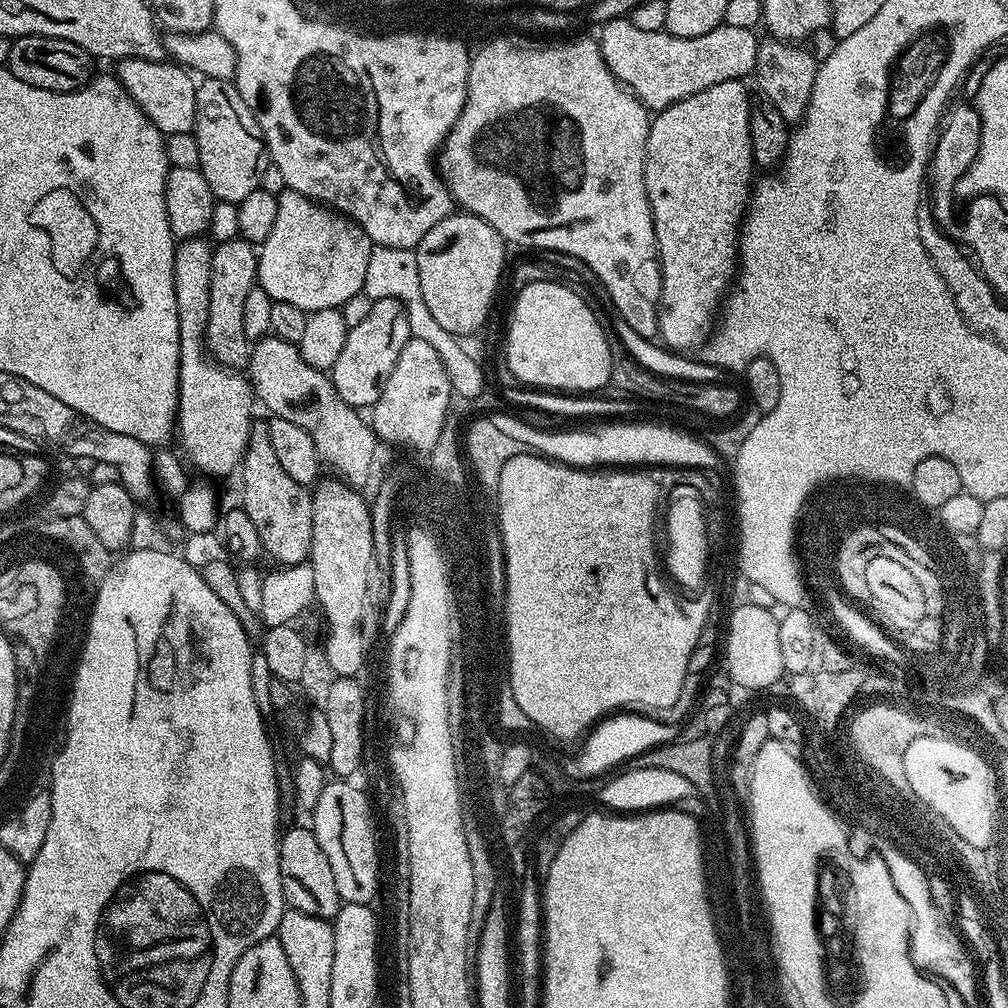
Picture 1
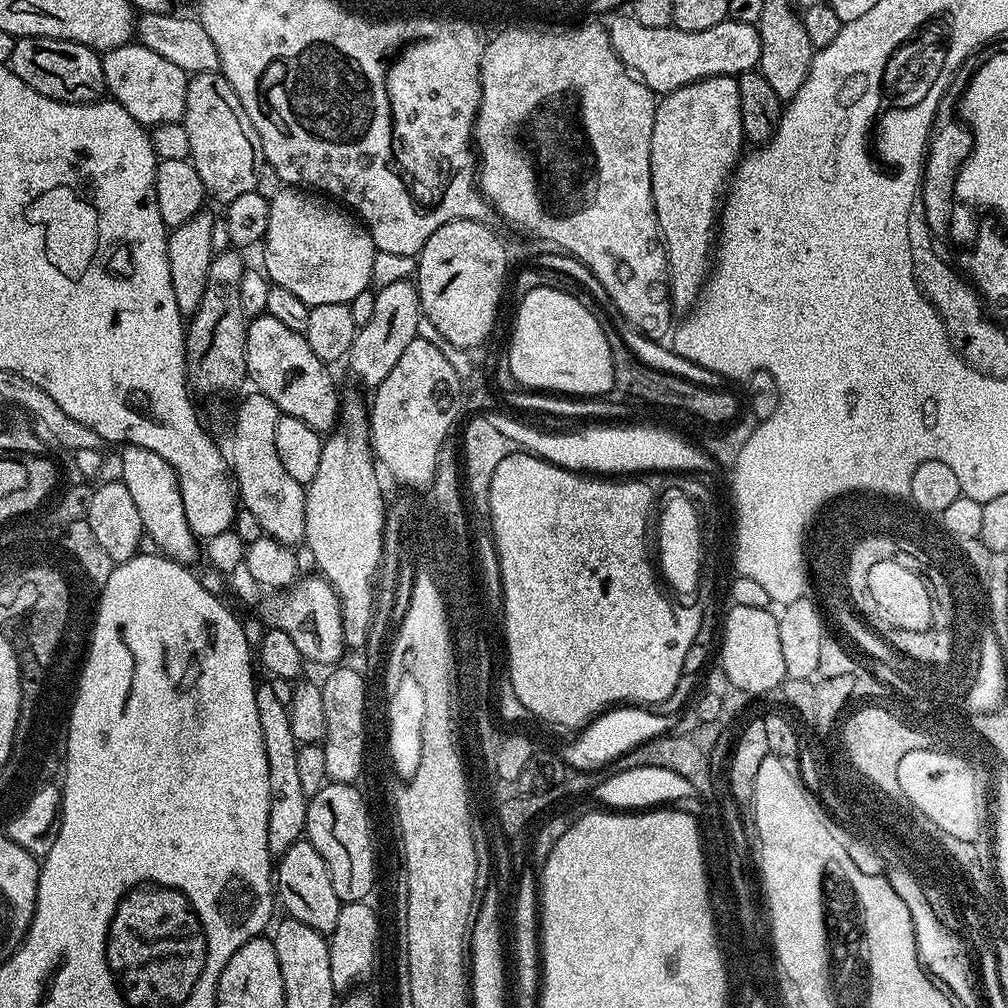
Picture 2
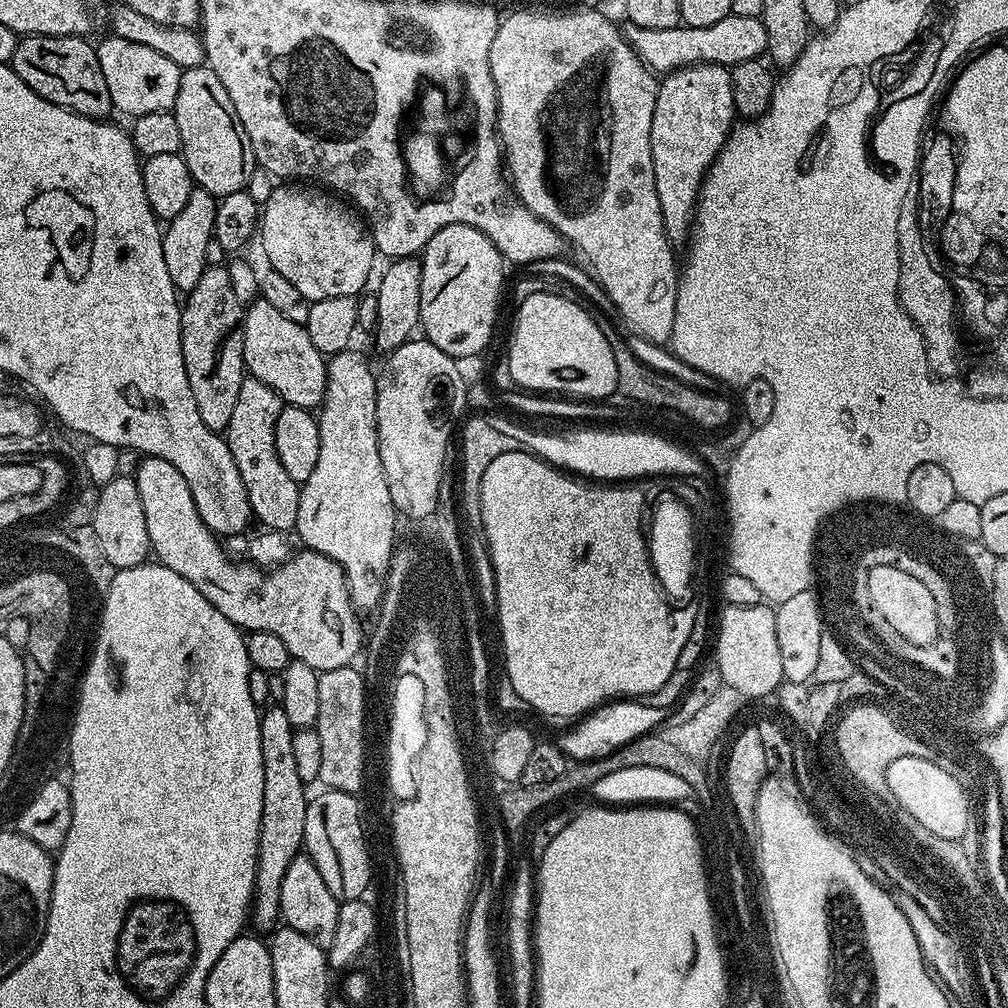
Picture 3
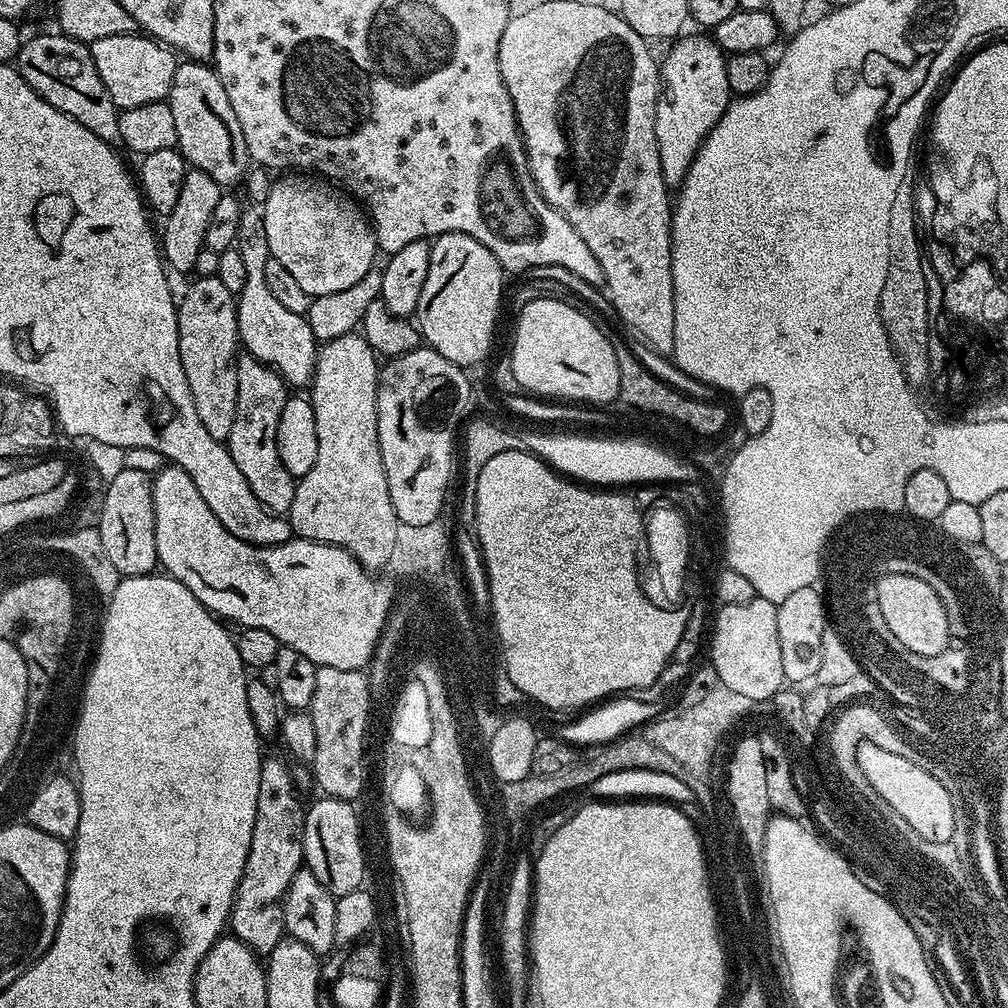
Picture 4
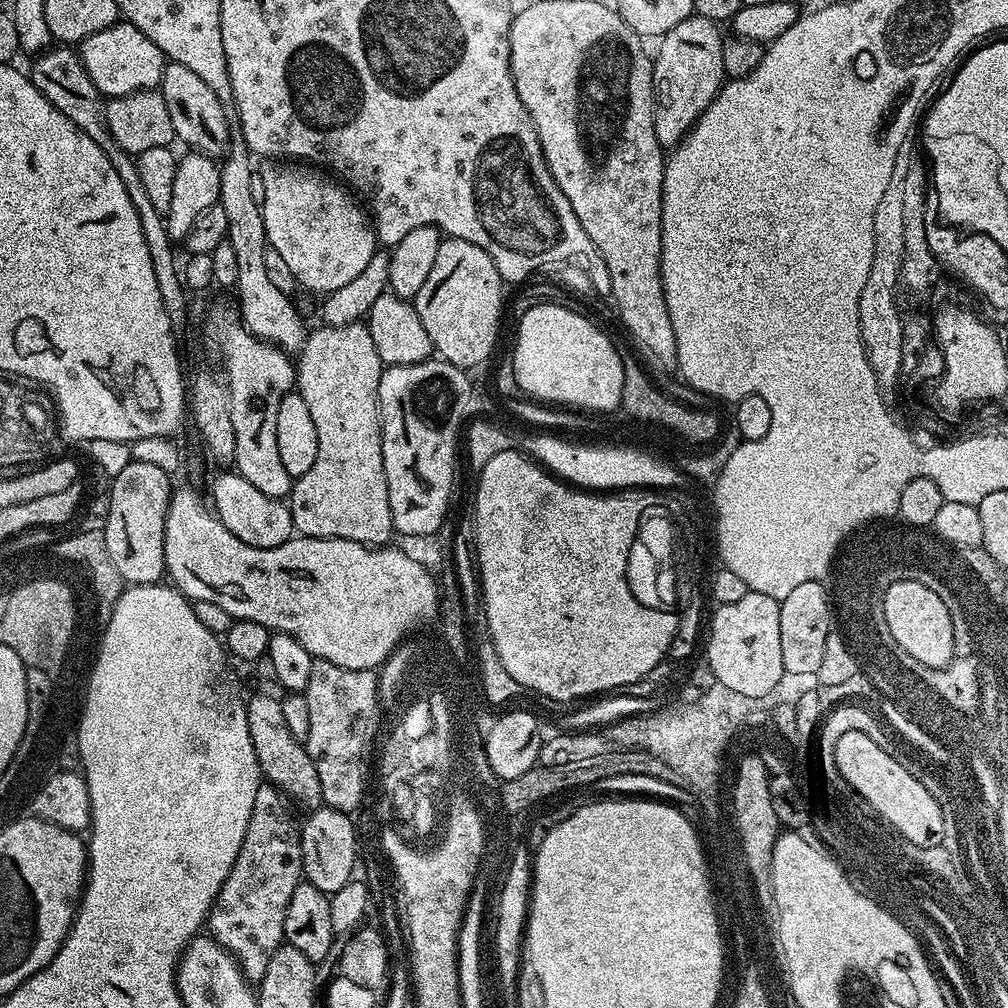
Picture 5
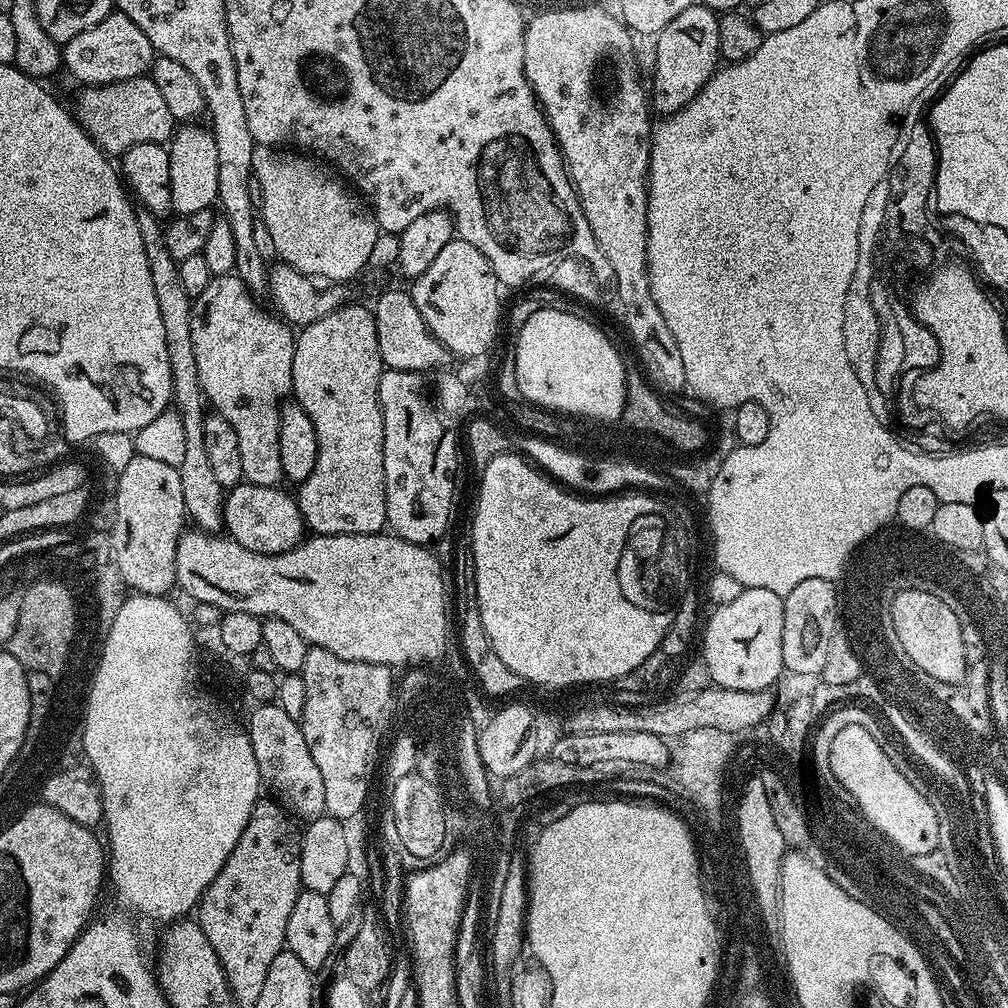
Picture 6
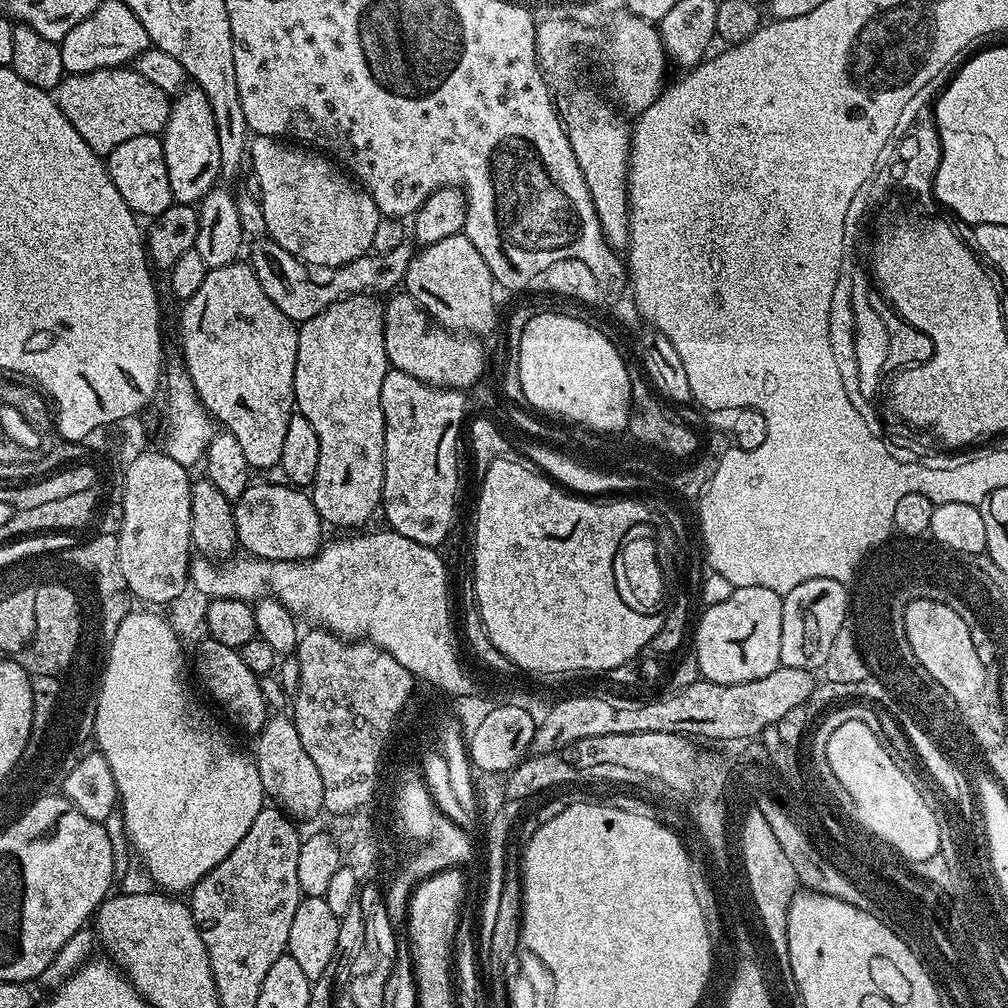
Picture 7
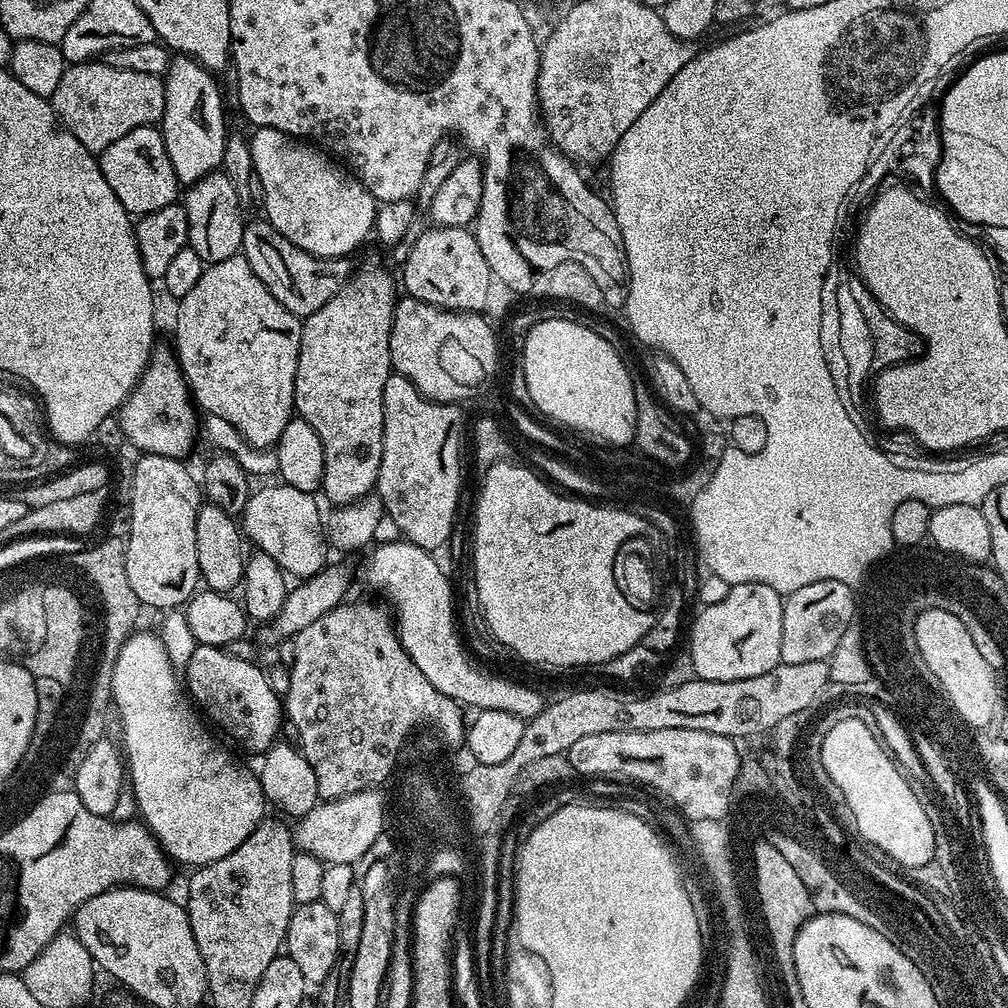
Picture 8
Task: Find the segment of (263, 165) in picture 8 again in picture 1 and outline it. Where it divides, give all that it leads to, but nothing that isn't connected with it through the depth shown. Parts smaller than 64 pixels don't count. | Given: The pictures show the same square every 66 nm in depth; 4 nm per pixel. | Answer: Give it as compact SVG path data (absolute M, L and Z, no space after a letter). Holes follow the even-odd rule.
M291 190L277 195L278 218L274 218L274 230L259 245L256 257L258 287L270 294L272 301L290 302L303 312L317 312L327 308L344 307L354 294L364 291L366 268L369 265L373 242L356 221L344 214L337 214L331 207Z

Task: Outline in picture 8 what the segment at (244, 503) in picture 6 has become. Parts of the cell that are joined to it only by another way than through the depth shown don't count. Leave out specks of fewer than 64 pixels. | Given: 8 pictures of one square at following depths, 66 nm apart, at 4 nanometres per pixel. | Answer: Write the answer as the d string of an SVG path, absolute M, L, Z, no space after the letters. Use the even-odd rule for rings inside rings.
M272 482L269 488L260 488L249 495L242 517L242 532L256 543L261 552L270 554L289 577L307 578L318 574L329 563L330 545L326 539L325 521L320 521L317 497L310 492L294 490L283 482Z

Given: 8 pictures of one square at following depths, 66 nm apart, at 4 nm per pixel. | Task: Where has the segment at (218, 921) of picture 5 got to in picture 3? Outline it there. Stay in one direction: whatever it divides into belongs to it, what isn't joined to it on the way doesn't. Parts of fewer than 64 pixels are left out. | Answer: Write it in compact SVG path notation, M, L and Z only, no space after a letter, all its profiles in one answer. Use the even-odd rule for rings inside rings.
M279 706L265 707L260 714L260 737L262 738L262 822L260 823L260 845L258 846L258 866L256 867L256 894L252 898L251 923L260 928L271 929L280 920L280 887L286 874L286 866L295 856L301 855L306 834L306 810L310 799L302 778L298 778L294 759L294 729L286 710Z

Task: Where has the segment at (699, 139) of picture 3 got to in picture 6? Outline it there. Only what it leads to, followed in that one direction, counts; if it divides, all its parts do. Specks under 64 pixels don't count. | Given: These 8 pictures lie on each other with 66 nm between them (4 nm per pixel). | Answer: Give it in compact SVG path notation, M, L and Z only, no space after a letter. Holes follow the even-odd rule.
M693 2L682 14L678 14L654 37L656 43L656 65L652 68L652 84L656 87L650 96L653 109L660 111L661 117L682 110L699 94L721 63L718 46L718 26L720 16L712 12L702 2Z

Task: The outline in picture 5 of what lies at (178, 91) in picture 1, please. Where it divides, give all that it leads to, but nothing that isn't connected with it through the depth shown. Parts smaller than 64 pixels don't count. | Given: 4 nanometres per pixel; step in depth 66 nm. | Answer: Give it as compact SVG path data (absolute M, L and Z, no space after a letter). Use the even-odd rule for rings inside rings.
M117 22L106 30L98 30L98 34L90 34L80 41L78 53L90 81L104 98L155 89L166 63L162 50L158 50L142 30L127 22Z

